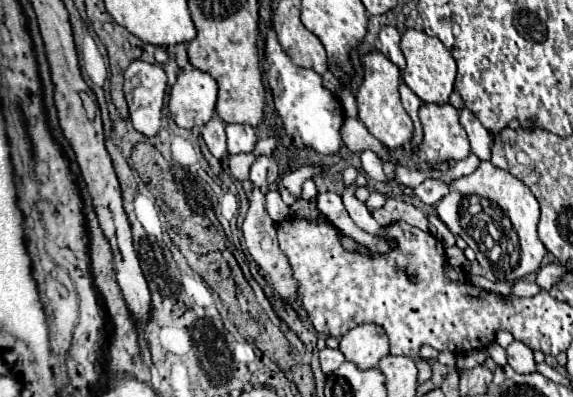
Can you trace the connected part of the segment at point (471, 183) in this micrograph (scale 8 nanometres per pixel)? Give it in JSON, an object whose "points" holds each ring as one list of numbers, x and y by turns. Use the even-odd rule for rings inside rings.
{"points":[[482,161,472,175,452,181,450,193,438,203,436,211,454,235,468,241,480,267,494,271,510,283,540,269,546,255,546,247,536,235,540,209,528,187,508,175,508,171,500,171,490,161],[512,233,516,233,516,239]]}

